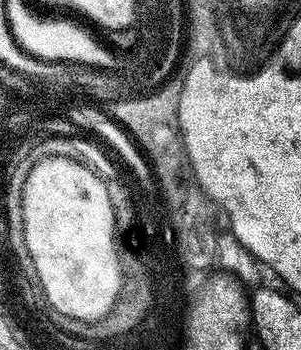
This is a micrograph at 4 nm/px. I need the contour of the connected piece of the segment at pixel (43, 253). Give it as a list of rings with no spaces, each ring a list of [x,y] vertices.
[[[72,156],[66,159],[45,160],[37,173],[30,176],[30,185],[26,190],[25,218],[29,232],[29,248],[37,260],[39,276],[44,280],[47,297],[53,300],[58,309],[65,309],[72,316],[101,317],[104,309],[109,309],[109,300],[120,295],[120,277],[123,264],[120,261],[122,250],[116,237],[119,216],[113,210],[113,197],[109,189],[100,181],[97,173],[86,172],[86,164],[74,161]]]

